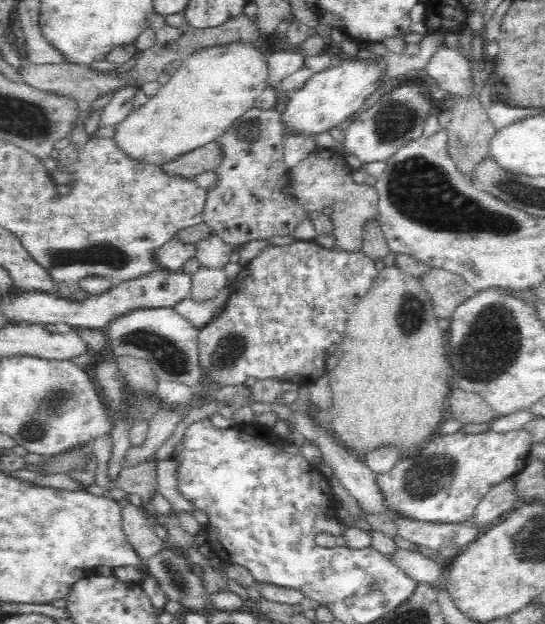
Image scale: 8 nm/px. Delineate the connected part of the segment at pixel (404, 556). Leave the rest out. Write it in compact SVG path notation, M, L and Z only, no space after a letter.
M397 548L388 557L400 571L406 573L414 582L434 585L442 573L437 562L426 557L424 550L419 553L416 549Z

